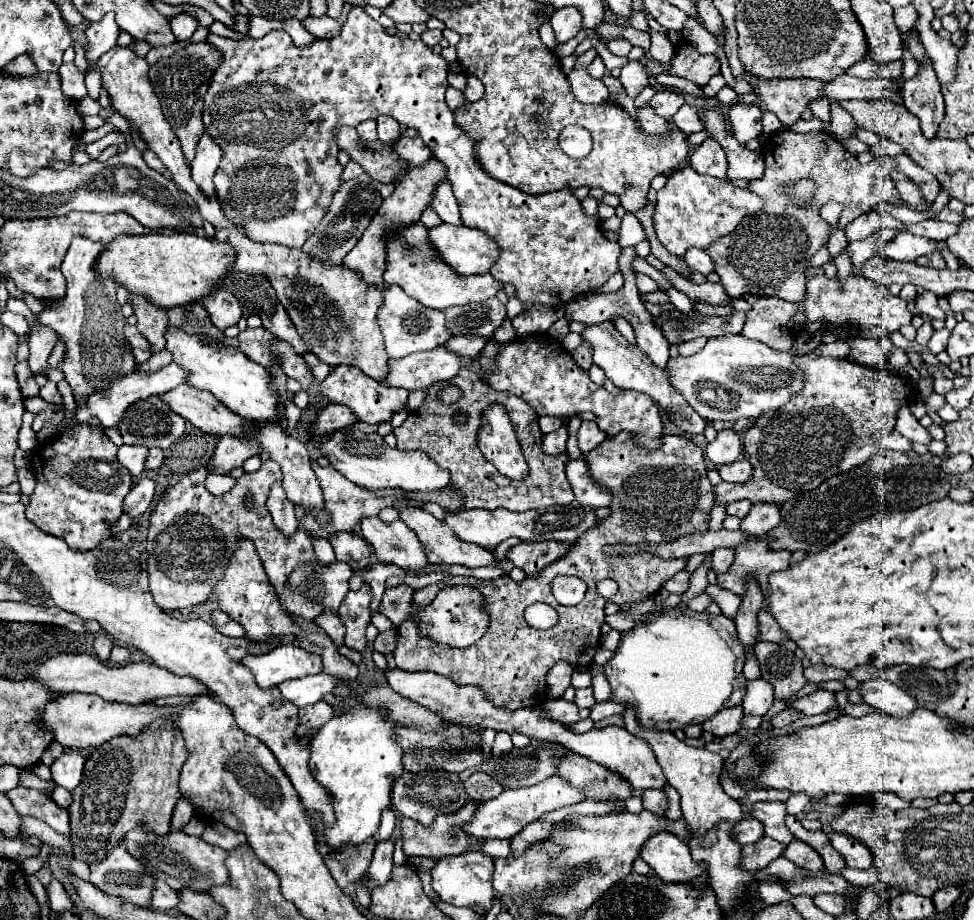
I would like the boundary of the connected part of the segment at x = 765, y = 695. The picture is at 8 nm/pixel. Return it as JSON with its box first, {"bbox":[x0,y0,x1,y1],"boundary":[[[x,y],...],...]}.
{"bbox":[743,679,773,717],"boundary":[[[753,679],[747,683],[747,695],[743,699],[743,715],[759,715],[763,717],[771,705],[773,705],[773,685],[769,685],[769,681],[765,679]]]}

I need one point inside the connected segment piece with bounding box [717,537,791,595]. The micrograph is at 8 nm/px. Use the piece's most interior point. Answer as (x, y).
(755, 558)

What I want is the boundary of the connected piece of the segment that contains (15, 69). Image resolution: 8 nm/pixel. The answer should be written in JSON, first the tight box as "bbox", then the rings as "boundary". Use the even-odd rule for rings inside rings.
{"bbox":[3,55,37,75],"boundary":[[[21,55],[15,61],[11,61],[3,71],[11,73],[11,75],[33,75],[33,73],[37,73],[33,61],[27,55]]]}

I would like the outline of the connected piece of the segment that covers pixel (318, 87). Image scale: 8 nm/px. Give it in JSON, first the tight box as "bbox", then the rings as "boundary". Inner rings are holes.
{"bbox":[203,7,621,309],"boundary":[[[353,7],[337,37],[315,39],[305,47],[295,47],[285,31],[271,31],[263,39],[239,41],[207,35],[205,43],[221,51],[223,57],[217,73],[213,73],[213,81],[209,81],[203,109],[205,133],[213,137],[223,151],[219,169],[213,177],[215,193],[221,201],[221,209],[225,209],[225,217],[235,225],[241,225],[249,239],[301,247],[325,217],[333,193],[341,185],[343,165],[337,161],[339,151],[335,147],[335,131],[343,125],[357,127],[367,119],[389,115],[401,125],[417,129],[425,145],[433,151],[433,157],[447,167],[447,177],[459,201],[463,225],[485,231],[489,239],[499,245],[499,257],[489,273],[497,281],[515,287],[515,295],[523,303],[523,309],[531,309],[533,305],[561,307],[583,293],[597,291],[613,273],[617,273],[617,257],[621,253],[619,243],[609,241],[603,235],[599,217],[585,215],[573,189],[527,195],[489,177],[479,167],[473,157],[475,141],[463,133],[463,129],[457,129],[453,111],[443,99],[449,87],[447,61],[441,55],[435,55],[423,41],[389,35],[377,21],[367,17],[361,7]]]}

